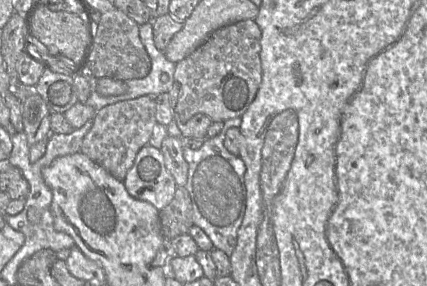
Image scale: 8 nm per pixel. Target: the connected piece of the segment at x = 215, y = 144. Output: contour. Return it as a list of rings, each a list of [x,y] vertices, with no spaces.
[[[224,130],[215,137],[206,138],[202,146],[197,150],[184,149],[184,159],[188,163],[188,179],[185,188],[189,193],[193,209],[193,224],[200,227],[210,238],[214,248],[225,252],[229,257],[237,244],[237,235],[242,223],[246,202],[247,190],[245,186],[245,162],[240,156],[233,155],[224,146],[224,139],[227,130]]]

